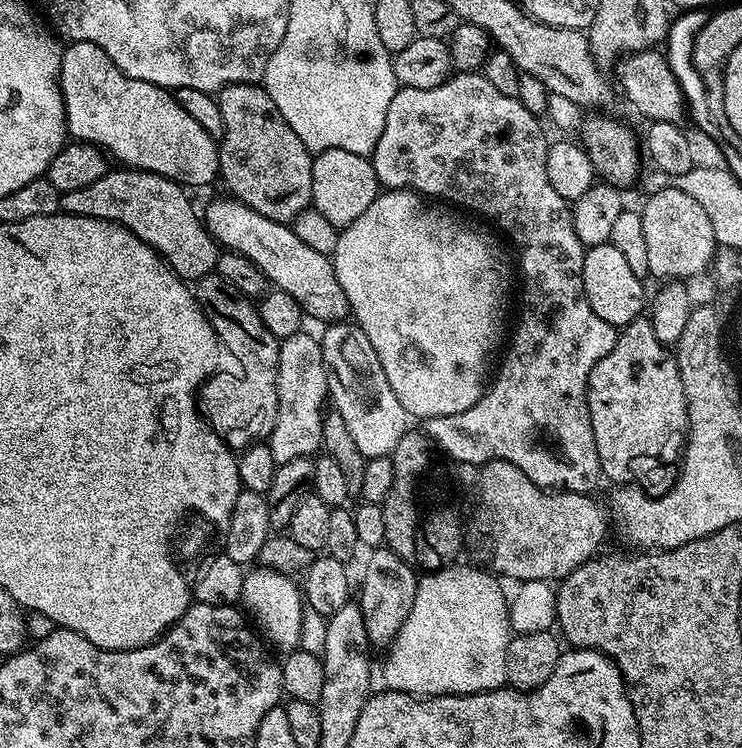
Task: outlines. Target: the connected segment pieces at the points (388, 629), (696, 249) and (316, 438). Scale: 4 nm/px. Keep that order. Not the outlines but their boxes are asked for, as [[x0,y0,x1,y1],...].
[[358,546,417,649],[639,186,718,282],[266,330,328,466]]

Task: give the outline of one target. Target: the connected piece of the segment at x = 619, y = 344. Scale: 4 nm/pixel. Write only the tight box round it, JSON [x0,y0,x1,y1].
[588,318,688,496]

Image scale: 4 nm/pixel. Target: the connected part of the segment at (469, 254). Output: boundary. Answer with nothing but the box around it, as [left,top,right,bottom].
[330,187,508,420]

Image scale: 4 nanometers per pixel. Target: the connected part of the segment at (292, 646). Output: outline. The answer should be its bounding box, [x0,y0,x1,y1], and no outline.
[240,566,306,654]

